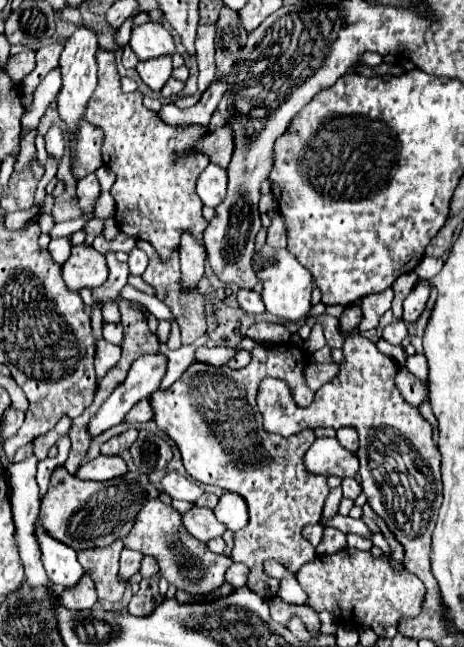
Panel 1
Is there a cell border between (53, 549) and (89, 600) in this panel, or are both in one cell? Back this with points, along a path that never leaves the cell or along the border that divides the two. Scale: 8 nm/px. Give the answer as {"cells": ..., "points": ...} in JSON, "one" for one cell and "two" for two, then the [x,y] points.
{"cells":"two","points":[[58,594],[61,593],[61,591],[64,591],[66,588],[74,587],[78,583],[78,580],[81,580],[81,577],[85,575],[85,573]]}

